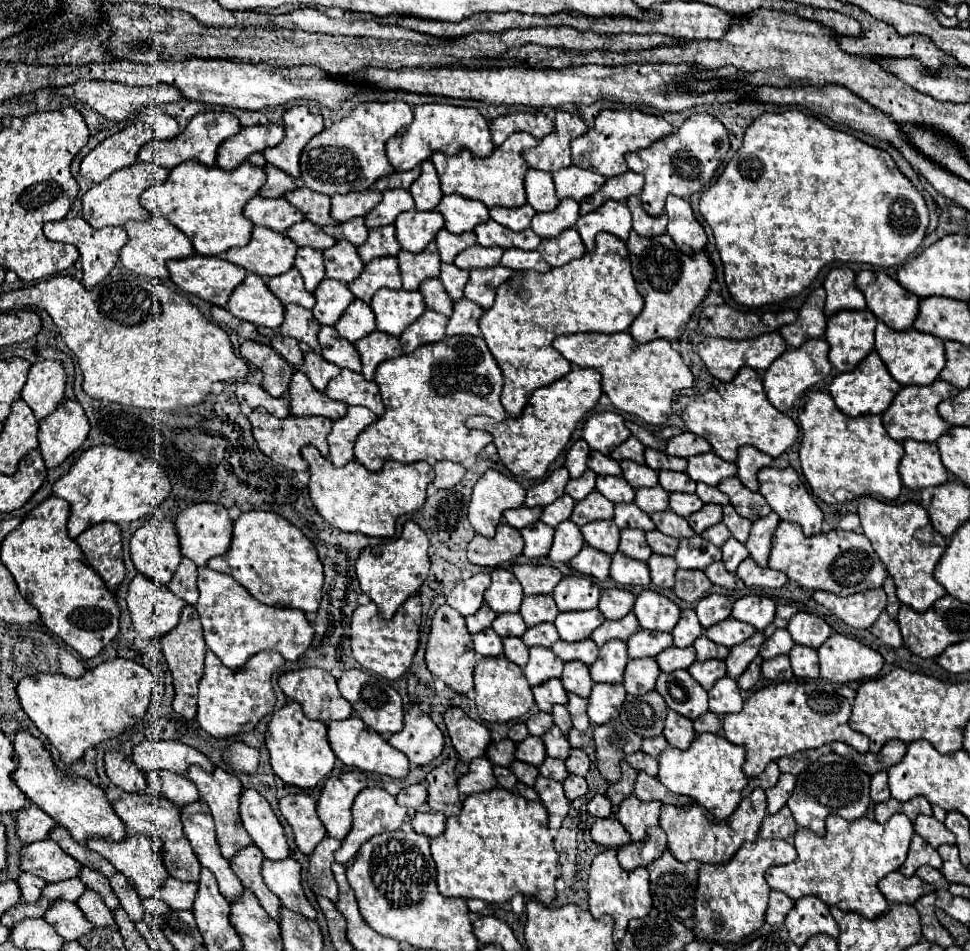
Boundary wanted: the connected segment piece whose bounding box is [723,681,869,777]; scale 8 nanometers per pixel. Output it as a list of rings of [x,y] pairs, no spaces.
[[[789,681],[767,685],[755,691],[743,705],[741,713],[725,715],[723,731],[731,743],[743,745],[747,759],[743,771],[747,777],[757,777],[765,771],[767,763],[777,761],[779,757],[793,755],[797,751],[821,747],[825,743],[843,741],[855,747],[859,753],[869,751],[869,739],[863,733],[857,733],[849,727],[851,705],[829,681]]]

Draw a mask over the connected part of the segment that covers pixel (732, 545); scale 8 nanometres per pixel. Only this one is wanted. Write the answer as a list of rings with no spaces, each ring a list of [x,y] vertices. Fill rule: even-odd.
[[[733,537],[721,547],[721,551],[723,551],[725,569],[731,571],[731,573],[735,573],[735,569],[739,567],[739,563],[749,557],[749,551],[745,549],[745,545],[741,545],[741,543],[739,543],[737,539],[733,539]]]

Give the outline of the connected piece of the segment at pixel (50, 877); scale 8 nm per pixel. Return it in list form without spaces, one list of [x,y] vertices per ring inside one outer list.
[[[43,839],[29,845],[23,845],[19,853],[19,867],[21,871],[29,871],[47,883],[57,883],[71,879],[79,873],[79,865],[71,859],[55,841]]]

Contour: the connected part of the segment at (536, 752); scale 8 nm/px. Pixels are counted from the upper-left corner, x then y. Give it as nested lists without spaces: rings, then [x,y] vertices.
[[[527,737],[525,741],[521,741],[517,745],[517,751],[515,751],[515,757],[523,763],[529,763],[533,767],[539,767],[543,763],[543,759],[547,757],[545,755],[545,747],[543,747],[543,739],[541,737]]]

